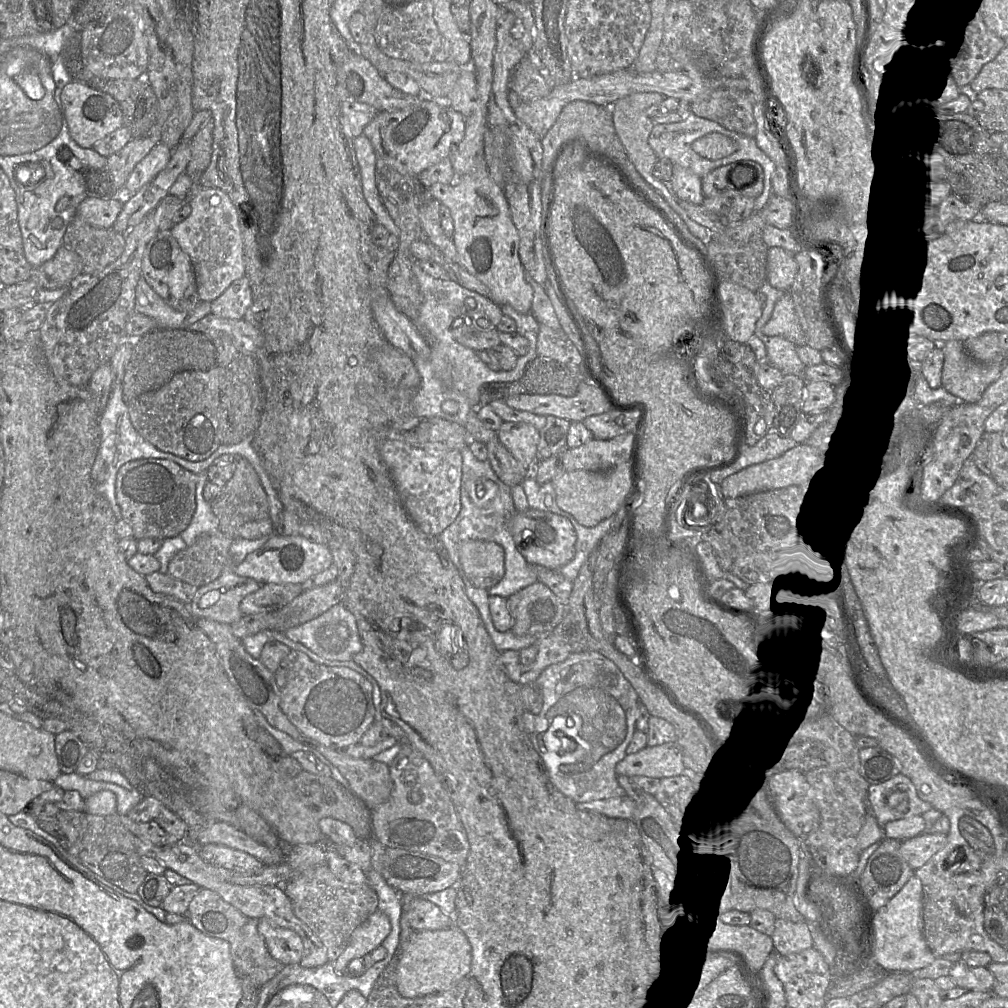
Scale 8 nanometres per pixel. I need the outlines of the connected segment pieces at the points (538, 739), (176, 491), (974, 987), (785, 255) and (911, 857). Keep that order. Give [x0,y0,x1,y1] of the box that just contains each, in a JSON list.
[[530,652,640,801],[116,459,197,539],[949,960,996,991],[766,247,798,290],[900,833,947,870]]

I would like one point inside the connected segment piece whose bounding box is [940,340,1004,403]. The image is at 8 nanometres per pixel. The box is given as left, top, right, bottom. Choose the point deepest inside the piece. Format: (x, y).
(962, 376)

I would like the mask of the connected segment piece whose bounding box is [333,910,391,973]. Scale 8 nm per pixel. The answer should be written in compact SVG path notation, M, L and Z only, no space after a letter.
M376 911L352 933L344 952L333 963L338 973L345 973L353 959L363 957L380 946L391 931L388 916Z

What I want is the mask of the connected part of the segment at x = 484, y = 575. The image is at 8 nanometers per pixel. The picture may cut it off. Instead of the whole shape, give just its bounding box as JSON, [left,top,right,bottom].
[460,540,505,590]

